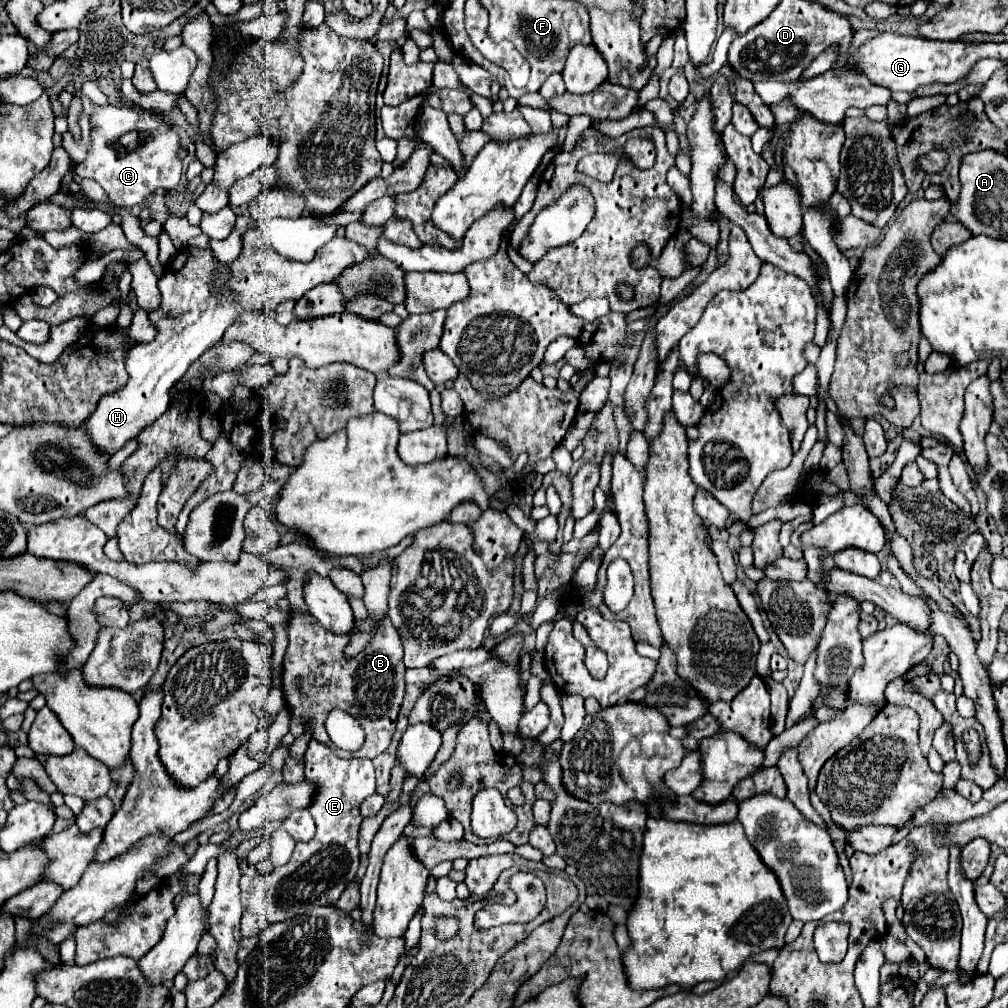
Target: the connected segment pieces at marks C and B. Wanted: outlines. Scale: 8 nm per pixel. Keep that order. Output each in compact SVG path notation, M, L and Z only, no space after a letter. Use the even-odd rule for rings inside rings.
M96 106L90 116L90 124L92 130L88 156L76 166L76 174L80 178L96 180L116 206L130 208L142 204L142 200L156 188L172 190L178 186L182 176L182 162L176 158L180 142L172 132L172 126L166 124L162 112L148 110L138 114L134 110L122 110L116 106ZM128 132L142 134L142 142L134 150L128 150L118 142L120 136Z
M304 612L290 614L288 626L288 650L282 664L282 692L290 714L306 728L310 728L312 738L330 746L330 750L340 758L374 758L382 754L396 730L396 716L404 698L404 672L402 662L402 642L392 626L388 614L380 622L372 620L368 614L366 620L356 620L352 632L334 634L320 628L318 620ZM366 632L372 636L370 644L354 658L346 658L344 650L350 644L350 638ZM332 708L340 708L352 714L366 732L366 742L356 752L344 752L332 744L324 730L324 718Z

